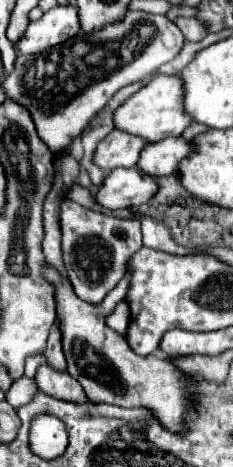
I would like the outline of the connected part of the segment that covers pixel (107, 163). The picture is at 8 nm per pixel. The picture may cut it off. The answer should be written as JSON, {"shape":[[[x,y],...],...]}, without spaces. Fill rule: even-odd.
{"shape":[[[124,131],[108,133],[94,151],[94,163],[108,175],[116,167],[136,167],[140,149],[146,145],[144,139]]]}

